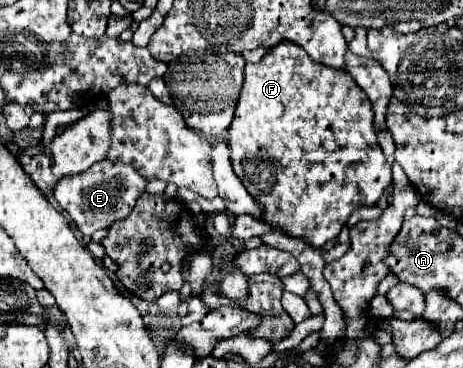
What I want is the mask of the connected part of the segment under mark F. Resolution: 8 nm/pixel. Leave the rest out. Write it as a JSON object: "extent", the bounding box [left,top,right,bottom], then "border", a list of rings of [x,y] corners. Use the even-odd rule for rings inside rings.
{"extent":[229,42,391,248],"border":[[[281,42],[279,46],[271,48],[269,54],[257,62],[257,64],[247,64],[245,66],[245,82],[243,82],[243,90],[241,90],[241,98],[239,98],[239,106],[235,110],[235,118],[229,126],[229,148],[231,148],[231,160],[233,160],[233,172],[239,176],[239,180],[243,182],[243,186],[247,188],[247,192],[253,196],[253,200],[263,208],[263,222],[279,228],[283,234],[287,236],[295,236],[295,238],[303,238],[307,244],[311,244],[313,248],[321,248],[325,242],[333,240],[339,236],[341,228],[345,226],[347,218],[361,206],[375,206],[377,200],[381,198],[383,190],[391,184],[391,164],[387,162],[379,142],[377,142],[377,134],[373,128],[373,106],[367,98],[367,94],[355,84],[355,80],[349,76],[349,72],[345,70],[335,70],[335,68],[327,68],[323,64],[315,64],[307,52],[303,48],[299,48],[293,42]]]}

